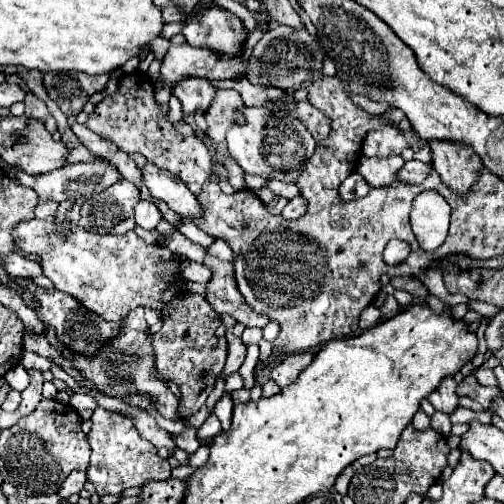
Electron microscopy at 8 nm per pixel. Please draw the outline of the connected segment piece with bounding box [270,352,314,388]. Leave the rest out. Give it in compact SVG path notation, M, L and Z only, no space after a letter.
M294 352L294 354L288 354L284 362L278 362L274 368L272 368L272 374L270 378L278 384L278 386L288 386L290 382L296 380L296 376L314 360L314 352Z

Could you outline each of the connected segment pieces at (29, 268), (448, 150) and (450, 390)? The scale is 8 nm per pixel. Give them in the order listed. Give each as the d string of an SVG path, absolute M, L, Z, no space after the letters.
M16 252L6 256L4 266L6 266L8 274L14 276L14 278L30 278L30 280L34 280L36 276L42 274L42 266L38 262L30 262L26 258L20 258Z
M430 142L434 170L454 194L466 194L478 182L482 160L472 148L454 142Z
M446 376L446 380L442 380L442 384L428 396L430 404L440 410L450 414L456 406L458 406L458 396L456 396L456 382L452 376Z

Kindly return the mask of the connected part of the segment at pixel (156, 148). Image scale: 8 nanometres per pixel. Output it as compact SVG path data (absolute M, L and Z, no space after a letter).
M140 70L126 74L120 84L118 92L106 96L98 106L96 112L88 118L86 126L96 132L98 136L114 142L120 150L128 154L142 154L152 160L154 166L164 168L178 176L196 196L202 192L202 184L212 176L212 156L204 142L194 134L188 122L180 124L166 124L166 106L158 106L154 100L154 84L146 74Z

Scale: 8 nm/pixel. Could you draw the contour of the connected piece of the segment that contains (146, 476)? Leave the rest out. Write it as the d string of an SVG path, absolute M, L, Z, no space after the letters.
M96 408L92 416L92 430L88 432L86 440L92 448L90 466L86 474L88 474L88 480L94 484L98 496L120 494L122 490L132 486L142 486L148 480L170 478L168 460L158 456L156 448L136 432L134 422L126 416L120 416L104 408Z

